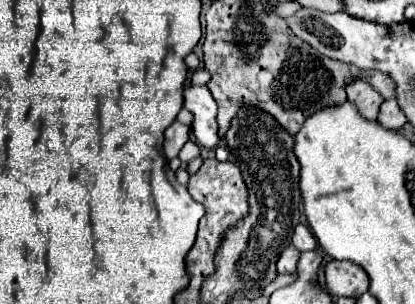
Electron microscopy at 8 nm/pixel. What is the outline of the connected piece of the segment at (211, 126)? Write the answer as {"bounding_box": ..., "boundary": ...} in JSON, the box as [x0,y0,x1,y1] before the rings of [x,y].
{"bounding_box":[185,85,217,147],"boundary":[[[189,85],[185,89],[185,109],[193,113],[193,135],[201,147],[215,147],[217,137],[217,103],[207,87]]]}

